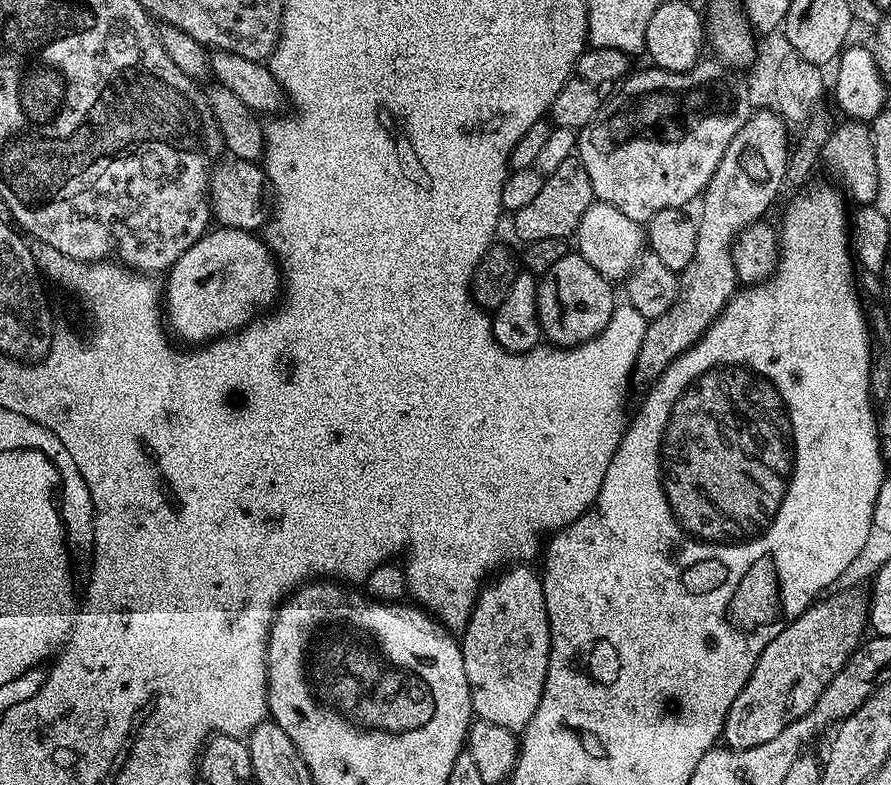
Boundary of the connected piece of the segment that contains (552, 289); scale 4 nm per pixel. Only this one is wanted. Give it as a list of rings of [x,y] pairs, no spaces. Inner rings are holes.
[[[569,254],[558,258],[545,276],[538,280],[538,314],[545,337],[553,345],[571,346],[594,338],[610,322],[618,300],[612,297],[613,285],[586,258],[579,254]]]

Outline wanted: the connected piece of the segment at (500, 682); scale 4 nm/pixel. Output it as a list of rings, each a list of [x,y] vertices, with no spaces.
[[[520,562],[505,567],[481,587],[460,640],[473,713],[481,720],[506,726],[506,730],[517,734],[523,733],[530,718],[534,718],[534,710],[538,710],[550,650],[544,581],[537,569],[535,572],[528,566]]]

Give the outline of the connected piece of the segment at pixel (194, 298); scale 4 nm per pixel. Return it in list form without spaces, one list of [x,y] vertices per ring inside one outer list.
[[[216,226],[205,232],[194,246],[190,246],[190,250],[186,250],[186,254],[182,254],[182,258],[178,258],[178,262],[172,264],[166,279],[168,281],[162,284],[162,312],[171,335],[177,341],[185,340],[180,342],[188,346],[206,344],[244,327],[257,319],[262,310],[271,309],[282,292],[282,277],[276,257],[256,232],[243,232],[241,228]]]

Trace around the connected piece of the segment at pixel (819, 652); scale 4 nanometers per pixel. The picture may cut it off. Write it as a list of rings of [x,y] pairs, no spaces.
[[[840,592],[837,596],[832,595],[825,595],[819,602],[813,602],[794,622],[784,627],[782,634],[778,634],[778,638],[774,638],[774,642],[770,642],[766,650],[762,650],[746,686],[742,686],[742,694],[734,698],[734,706],[730,706],[730,714],[726,714],[722,740],[727,747],[762,746],[762,742],[770,742],[770,738],[786,730],[790,722],[805,716],[818,702],[822,690],[826,690],[834,674],[838,674],[838,670],[846,666],[848,659],[860,647],[866,636],[864,628],[866,632],[870,624],[869,601],[865,597],[863,600],[856,592]]]

